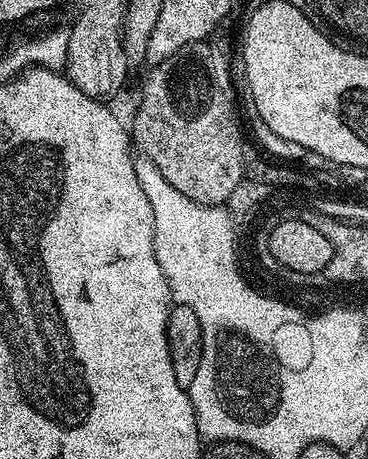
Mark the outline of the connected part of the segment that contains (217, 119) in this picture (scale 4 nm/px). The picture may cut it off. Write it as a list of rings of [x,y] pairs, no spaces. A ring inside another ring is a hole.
[[[207,41],[191,43],[172,58],[150,68],[152,71],[148,73],[143,92],[139,95],[135,124],[129,127],[134,150],[161,169],[161,177],[165,177],[177,193],[185,193],[189,201],[197,201],[206,207],[233,195],[243,177],[245,160],[243,135],[239,132],[241,119],[239,115],[235,116],[235,95],[231,92],[231,75],[227,72],[222,53],[214,51],[209,44]]]

